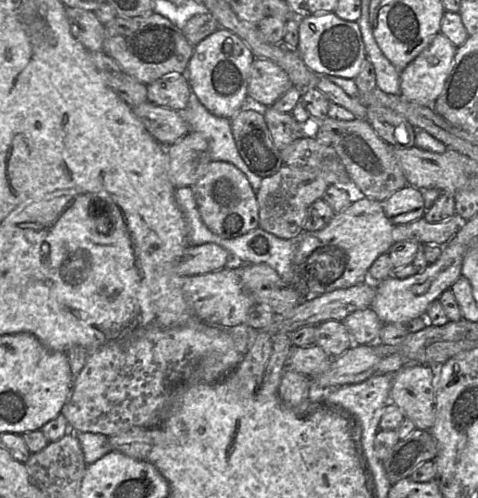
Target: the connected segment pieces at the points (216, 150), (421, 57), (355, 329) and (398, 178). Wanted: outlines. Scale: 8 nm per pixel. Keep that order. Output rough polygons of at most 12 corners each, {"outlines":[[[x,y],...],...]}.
{"outlines":[[[190,89],[181,112],[207,140],[211,162],[245,174],[256,194],[262,178],[241,158],[231,119],[208,111]],[[441,33],[400,72],[400,95],[433,106],[456,53]],[[371,308],[342,323],[354,345],[379,343],[384,323]],[[367,120],[319,127],[365,197],[408,185],[395,149]]]}

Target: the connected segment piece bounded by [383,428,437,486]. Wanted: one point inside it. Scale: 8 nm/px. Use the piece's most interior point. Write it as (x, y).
(419, 446)

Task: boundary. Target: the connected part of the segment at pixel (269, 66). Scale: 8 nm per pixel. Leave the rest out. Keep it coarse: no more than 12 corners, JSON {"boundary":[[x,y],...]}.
{"boundary":[[254,59],[249,98],[268,107],[292,86],[287,73]]}

